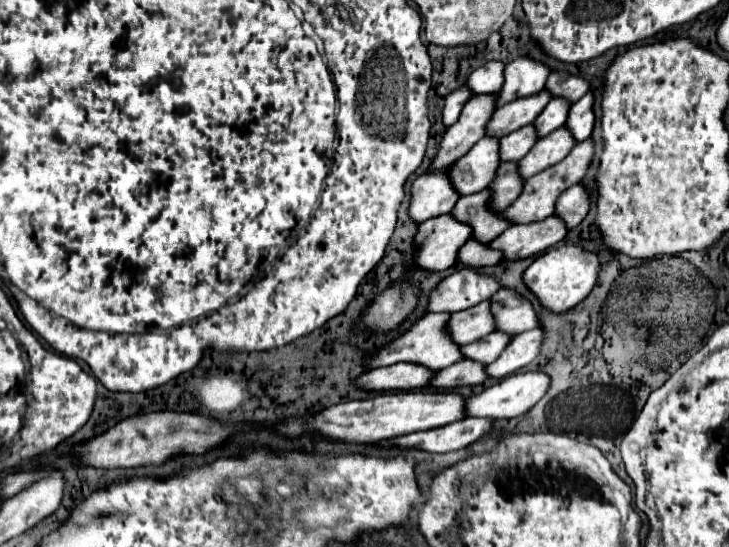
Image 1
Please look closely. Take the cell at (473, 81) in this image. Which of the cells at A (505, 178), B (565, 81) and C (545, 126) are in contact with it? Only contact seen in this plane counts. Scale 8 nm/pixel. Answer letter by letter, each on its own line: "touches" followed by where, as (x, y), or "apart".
A: apart
B: apart
C: apart

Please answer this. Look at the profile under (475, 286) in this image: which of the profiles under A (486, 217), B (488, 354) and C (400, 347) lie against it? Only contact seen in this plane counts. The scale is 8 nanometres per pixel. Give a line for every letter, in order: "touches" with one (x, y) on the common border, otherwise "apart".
A: apart
B: apart
C: touches (440, 311)

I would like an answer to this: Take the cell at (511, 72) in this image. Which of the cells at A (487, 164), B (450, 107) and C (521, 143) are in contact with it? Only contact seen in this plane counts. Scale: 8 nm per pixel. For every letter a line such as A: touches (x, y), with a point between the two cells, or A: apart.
A: apart
B: apart
C: apart

